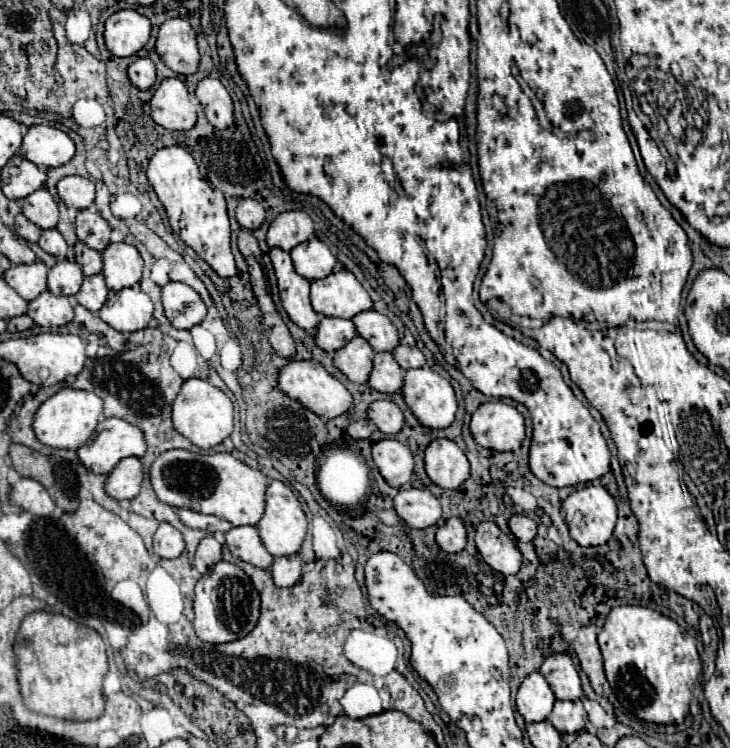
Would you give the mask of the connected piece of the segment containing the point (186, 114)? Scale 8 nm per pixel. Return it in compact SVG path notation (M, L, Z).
M178 78L162 80L152 96L150 108L152 120L168 130L190 130L196 126L196 108L186 86Z

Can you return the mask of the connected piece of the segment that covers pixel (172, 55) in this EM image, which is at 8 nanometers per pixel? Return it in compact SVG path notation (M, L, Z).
M170 18L160 26L156 52L164 64L176 74L190 76L198 70L200 52L196 42L196 32L192 30L188 20Z

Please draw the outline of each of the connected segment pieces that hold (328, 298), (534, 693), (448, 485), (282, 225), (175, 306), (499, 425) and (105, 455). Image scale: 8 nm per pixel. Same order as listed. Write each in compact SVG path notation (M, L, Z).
M348 270L332 272L326 278L314 280L310 302L318 314L336 318L354 318L358 312L372 308L370 294Z
M532 672L520 684L520 690L516 694L516 708L526 722L540 722L550 716L554 700L556 696L542 674Z
M436 438L426 448L424 464L428 478L446 490L456 490L470 478L470 462L464 450L448 438Z
M282 212L270 224L266 242L268 246L282 246L282 250L292 250L294 246L306 242L314 232L314 224L306 212Z
M168 282L162 288L164 314L178 330L190 330L206 318L206 306L196 290L182 282Z
M486 402L472 414L470 432L484 448L512 452L520 448L526 436L526 426L524 416L512 404Z
M106 418L98 424L94 438L78 448L78 458L94 474L110 474L122 458L142 458L146 450L144 432L138 426L122 418Z

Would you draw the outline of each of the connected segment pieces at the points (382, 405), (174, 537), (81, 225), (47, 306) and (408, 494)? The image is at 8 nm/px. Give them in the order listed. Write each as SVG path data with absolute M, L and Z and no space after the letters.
M378 400L368 406L368 418L384 432L398 434L404 428L404 414L392 400Z
M162 522L154 534L154 552L162 558L178 558L184 548L186 544L180 530L168 522Z
M90 210L78 212L78 216L76 216L76 236L88 248L102 252L110 244L110 234L112 234L112 228L102 218L100 212L90 212Z
M42 292L36 300L28 302L30 318L44 328L60 328L74 318L74 306L68 296L56 296L52 292Z
M402 488L394 498L398 516L410 528L428 528L440 520L440 502L430 490Z

